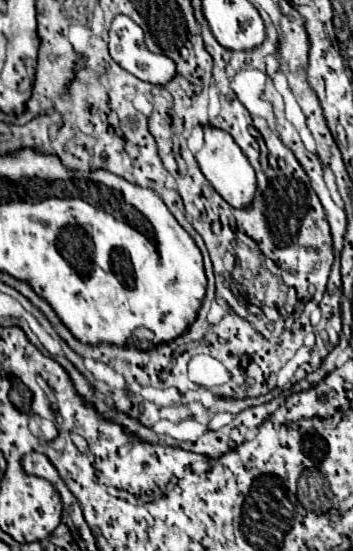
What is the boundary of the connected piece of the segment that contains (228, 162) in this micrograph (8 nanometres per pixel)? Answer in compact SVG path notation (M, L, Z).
M206 126L204 128L204 138L206 138L206 144L196 154L196 160L200 164L202 174L206 176L206 180L214 186L214 190L232 208L248 208L252 204L252 198L254 198L254 192L256 192L256 176L254 176L254 168L250 166L248 158L242 154L242 150L234 142L234 138L224 130Z

